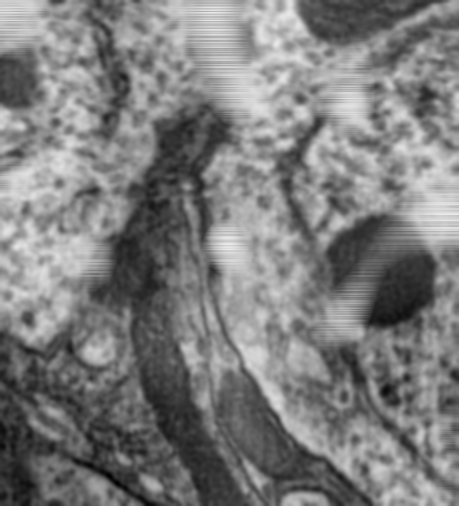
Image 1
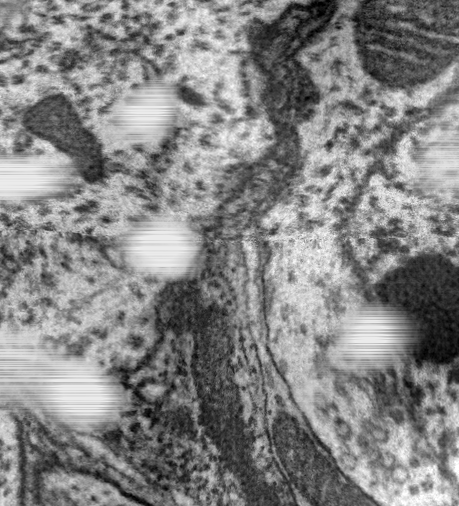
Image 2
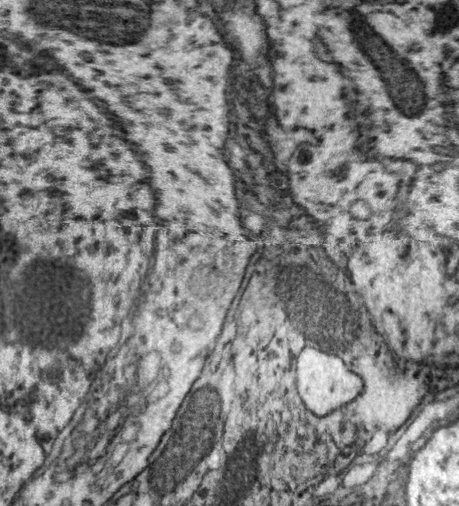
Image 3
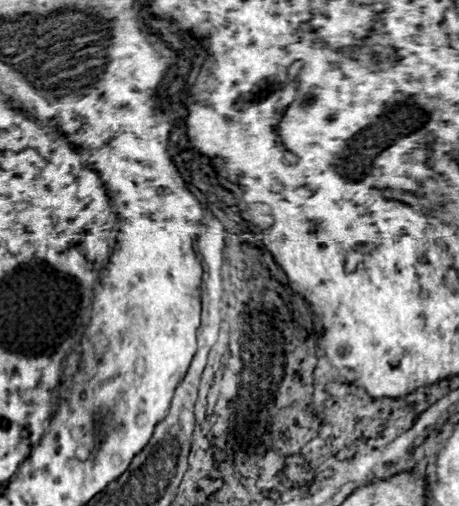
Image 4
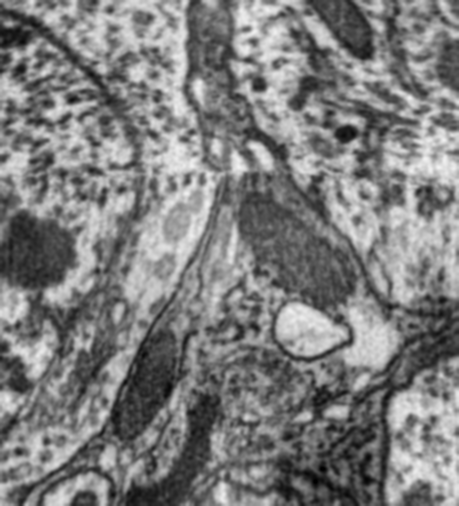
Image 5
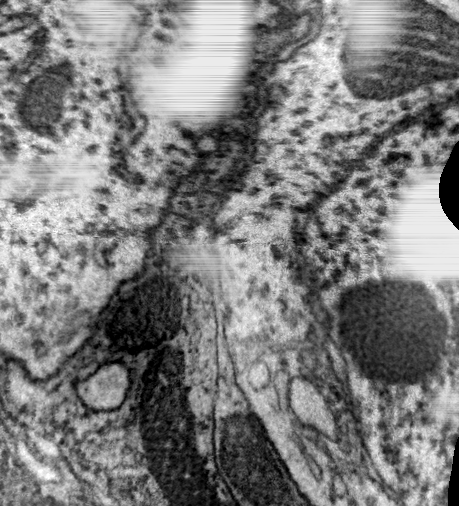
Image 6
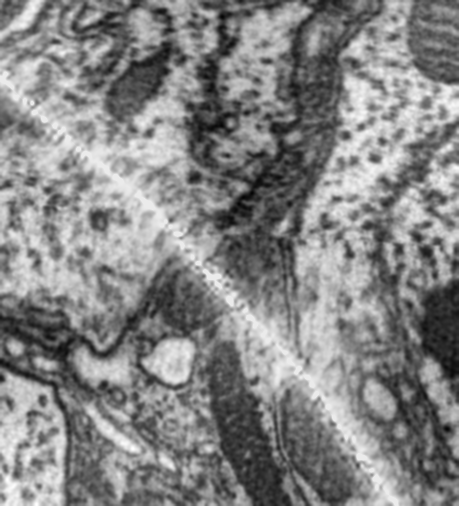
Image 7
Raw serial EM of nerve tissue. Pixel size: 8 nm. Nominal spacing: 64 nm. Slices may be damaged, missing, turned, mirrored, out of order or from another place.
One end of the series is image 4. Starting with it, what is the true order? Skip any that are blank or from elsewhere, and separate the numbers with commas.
4, 2, 1, 6, 7, 3, 5

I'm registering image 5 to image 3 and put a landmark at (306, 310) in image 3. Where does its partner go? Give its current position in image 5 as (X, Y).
(281, 260)

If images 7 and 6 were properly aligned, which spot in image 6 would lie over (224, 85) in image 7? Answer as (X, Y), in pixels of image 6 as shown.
(135, 86)

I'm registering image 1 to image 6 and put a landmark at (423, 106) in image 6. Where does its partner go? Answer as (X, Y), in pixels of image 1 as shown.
(385, 41)

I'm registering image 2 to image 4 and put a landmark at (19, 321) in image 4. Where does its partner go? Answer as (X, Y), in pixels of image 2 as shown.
(447, 318)

